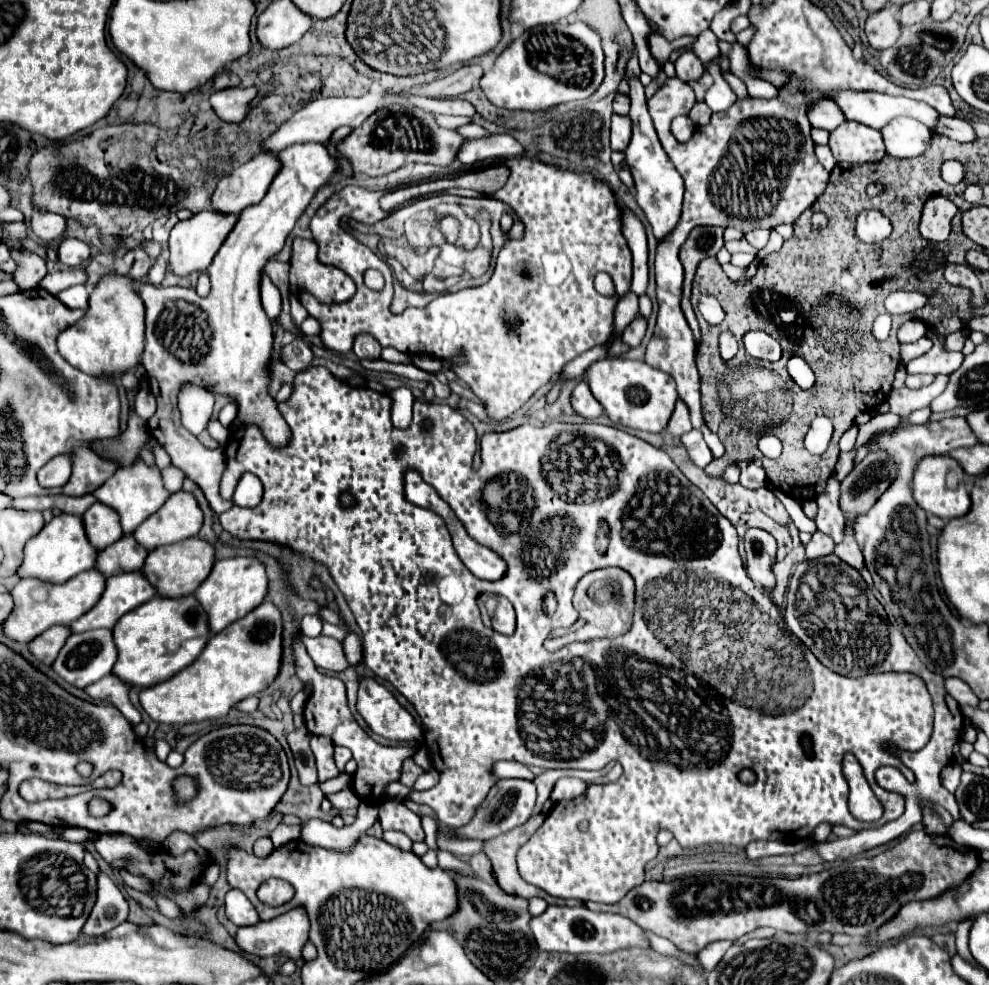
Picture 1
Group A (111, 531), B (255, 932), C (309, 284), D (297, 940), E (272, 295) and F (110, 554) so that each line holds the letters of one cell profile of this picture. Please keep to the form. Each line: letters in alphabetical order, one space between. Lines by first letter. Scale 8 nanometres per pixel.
A
B D
C
E
F

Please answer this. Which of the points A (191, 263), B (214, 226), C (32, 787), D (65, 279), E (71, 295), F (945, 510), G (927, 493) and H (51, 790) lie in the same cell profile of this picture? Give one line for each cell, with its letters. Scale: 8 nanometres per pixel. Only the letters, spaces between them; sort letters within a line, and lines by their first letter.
A B
C H
D
E
F G

